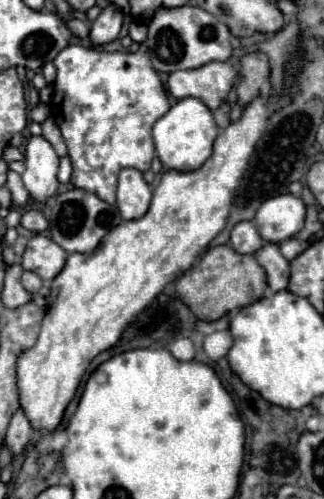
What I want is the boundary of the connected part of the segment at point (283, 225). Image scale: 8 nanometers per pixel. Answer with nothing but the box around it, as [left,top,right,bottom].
[254,195,306,243]

